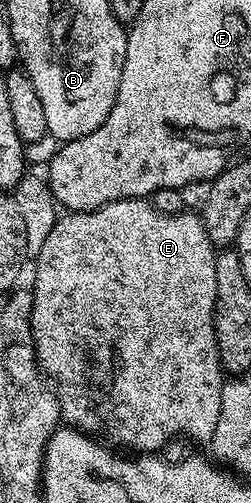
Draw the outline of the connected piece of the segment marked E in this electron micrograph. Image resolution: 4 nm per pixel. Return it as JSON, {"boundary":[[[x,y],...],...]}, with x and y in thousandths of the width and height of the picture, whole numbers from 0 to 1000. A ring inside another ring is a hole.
{"boundary":[[[574,396],[458,400],[339,423],[271,419],[227,435],[211,457],[183,473],[183,483],[167,489],[167,499],[135,515],[143,553],[131,555],[127,567],[120,565],[127,664],[143,714],[159,722],[163,736],[215,759],[223,785],[239,791],[239,827],[283,851],[319,853],[355,865],[394,865],[418,879],[510,897],[637,897],[665,877],[685,877],[697,869],[753,869],[765,877],[813,877],[813,881],[841,879],[853,853],[869,843],[884,773],[900,755],[900,744],[876,722],[853,650],[861,507],[865,497],[821,467],[821,451],[777,421],[737,419],[661,427],[629,421]]]}

